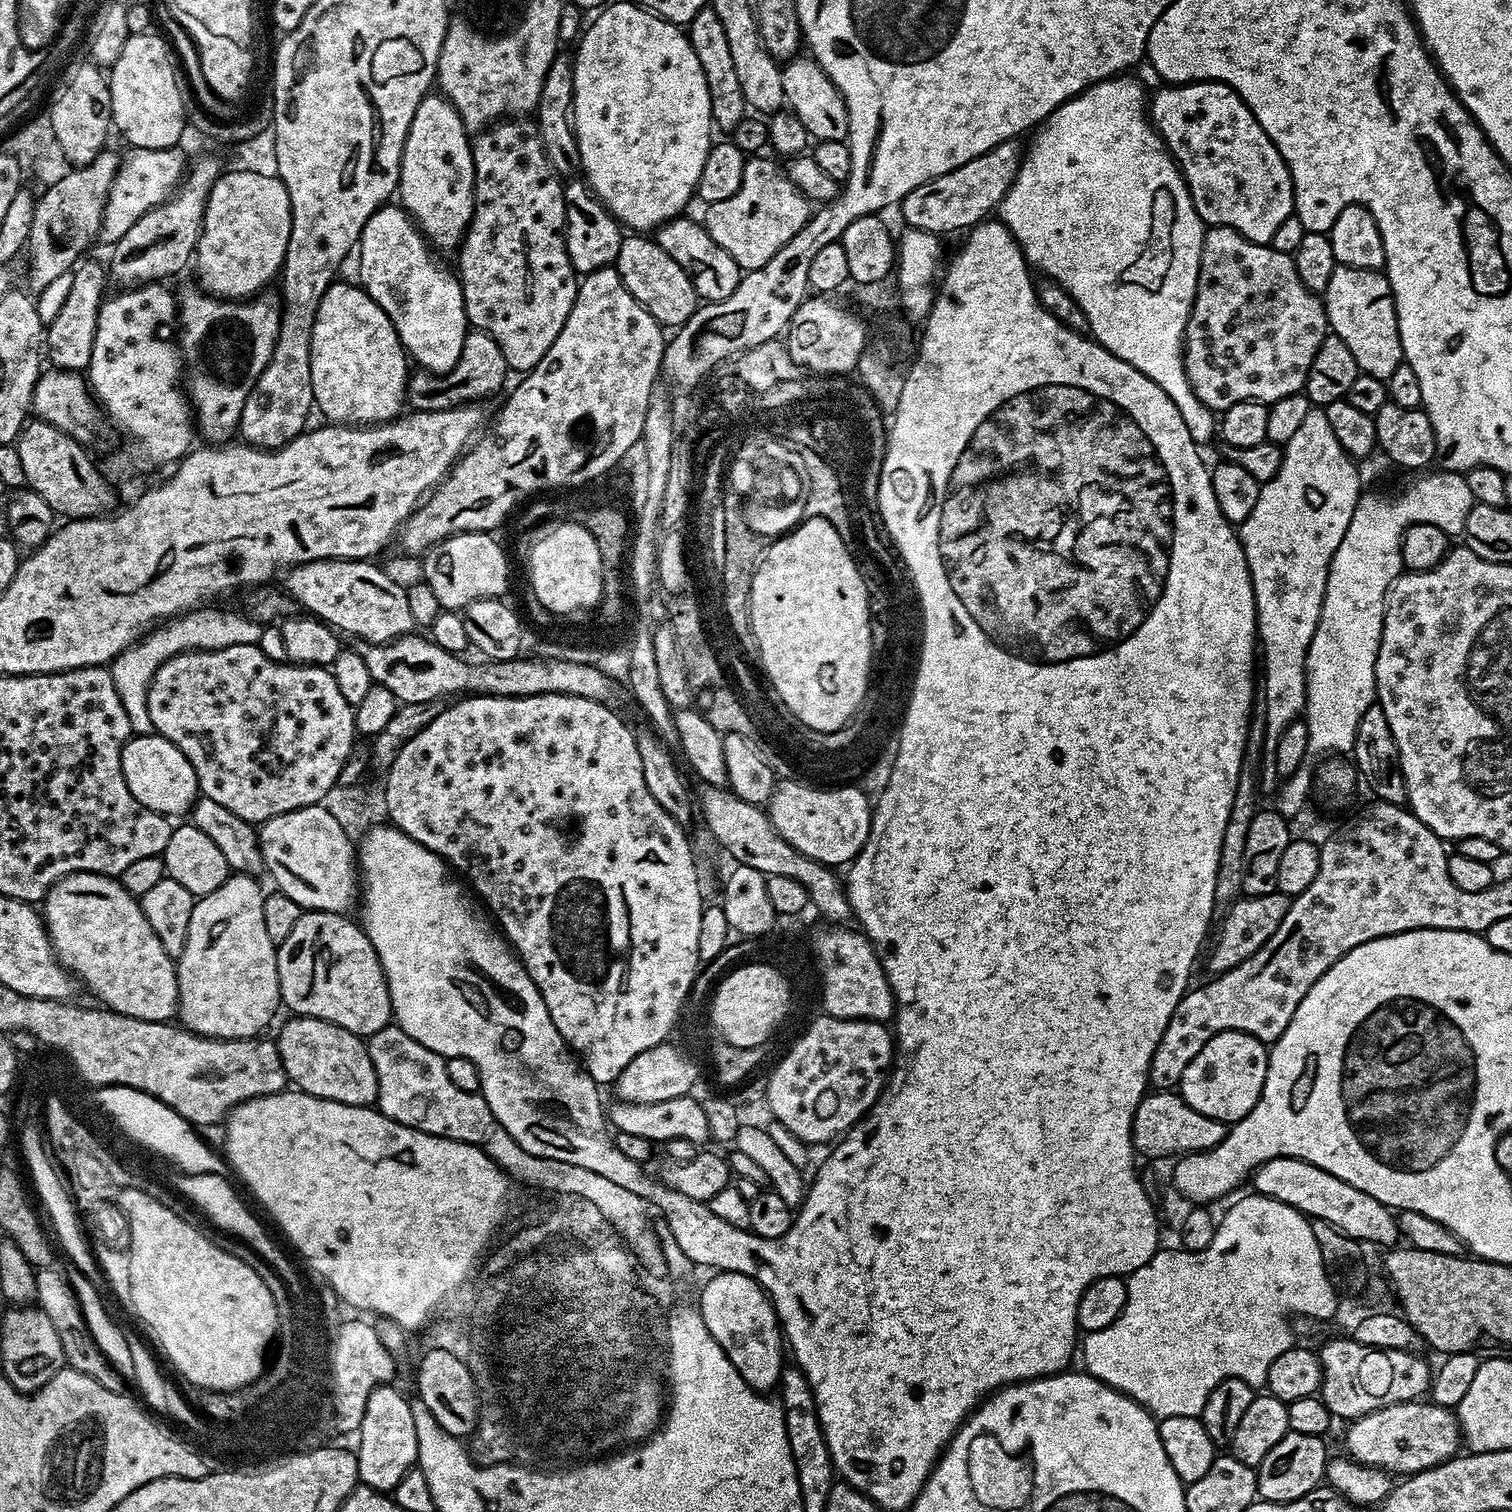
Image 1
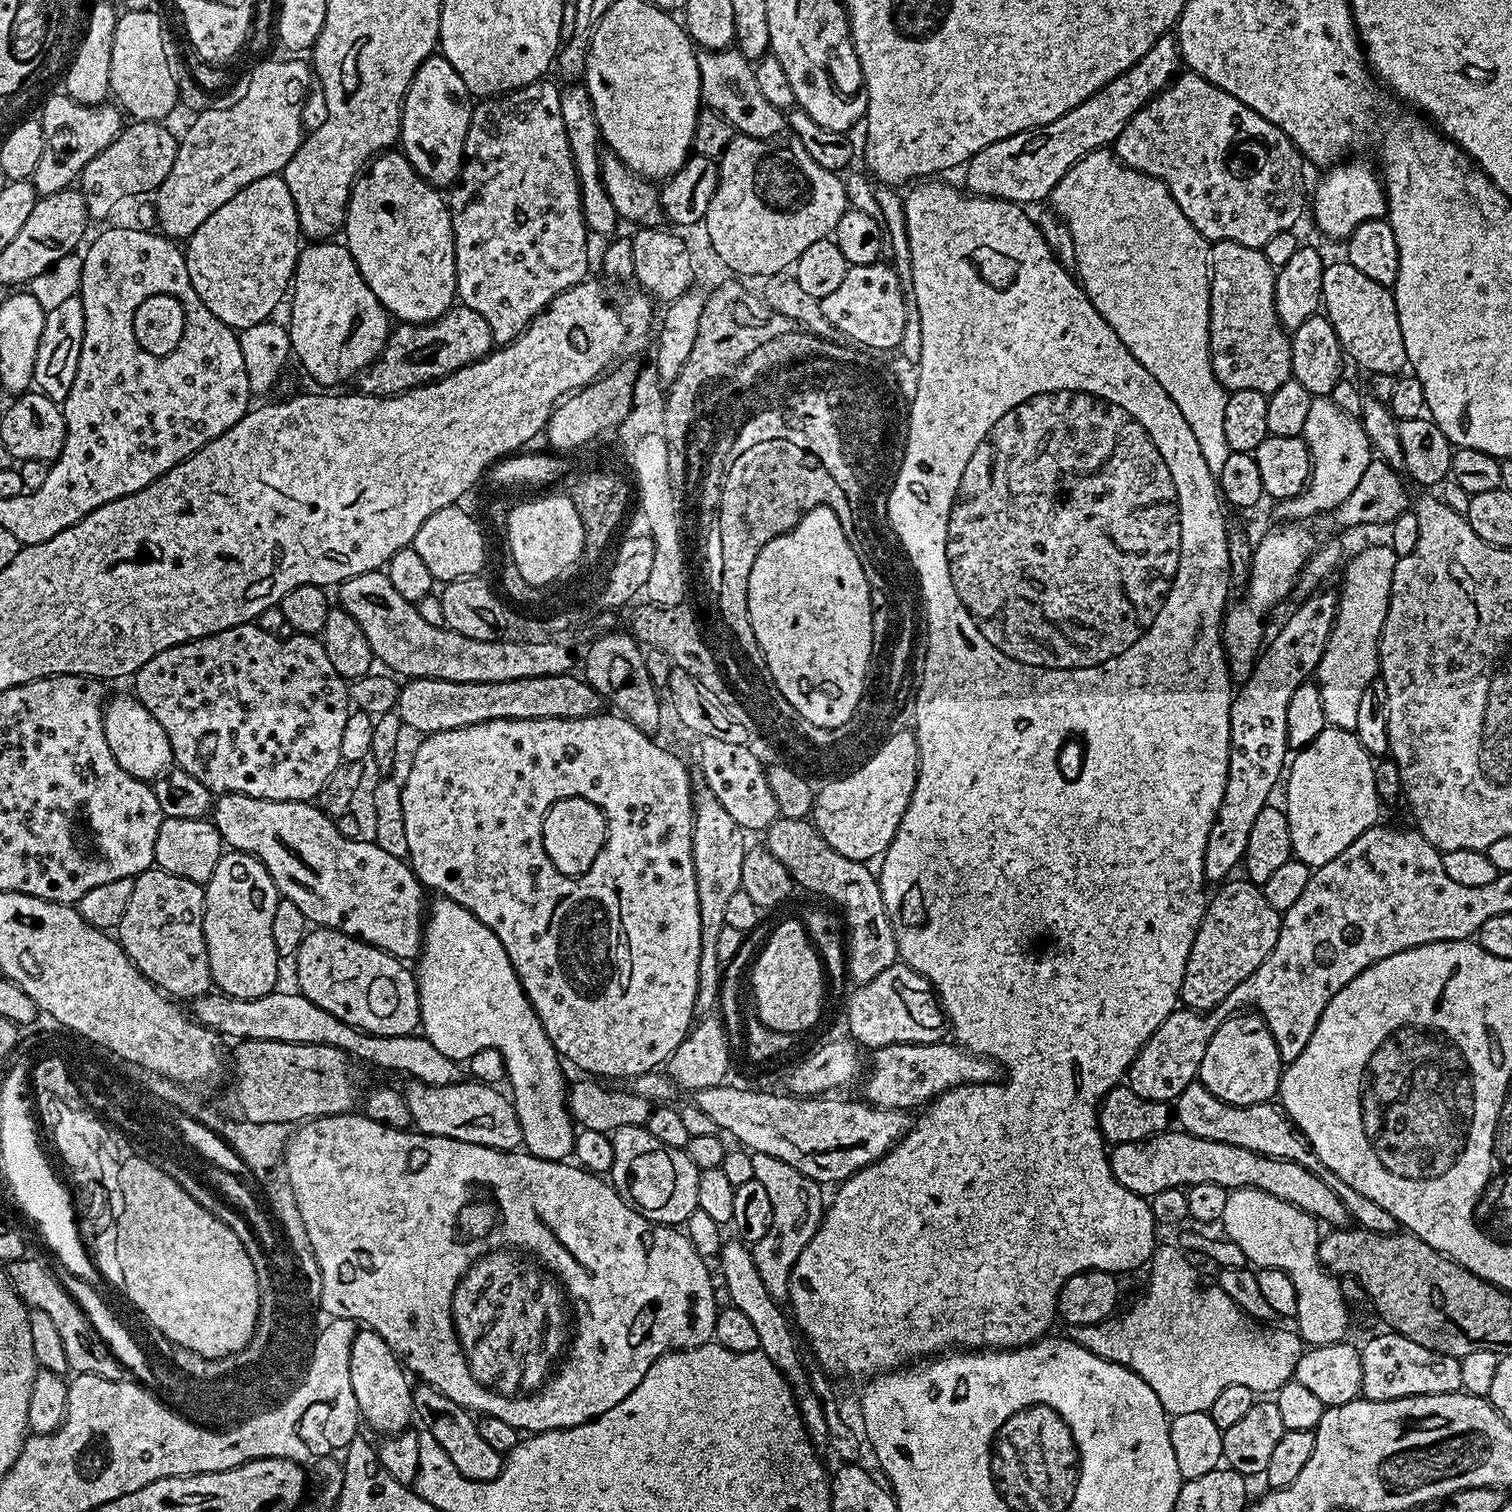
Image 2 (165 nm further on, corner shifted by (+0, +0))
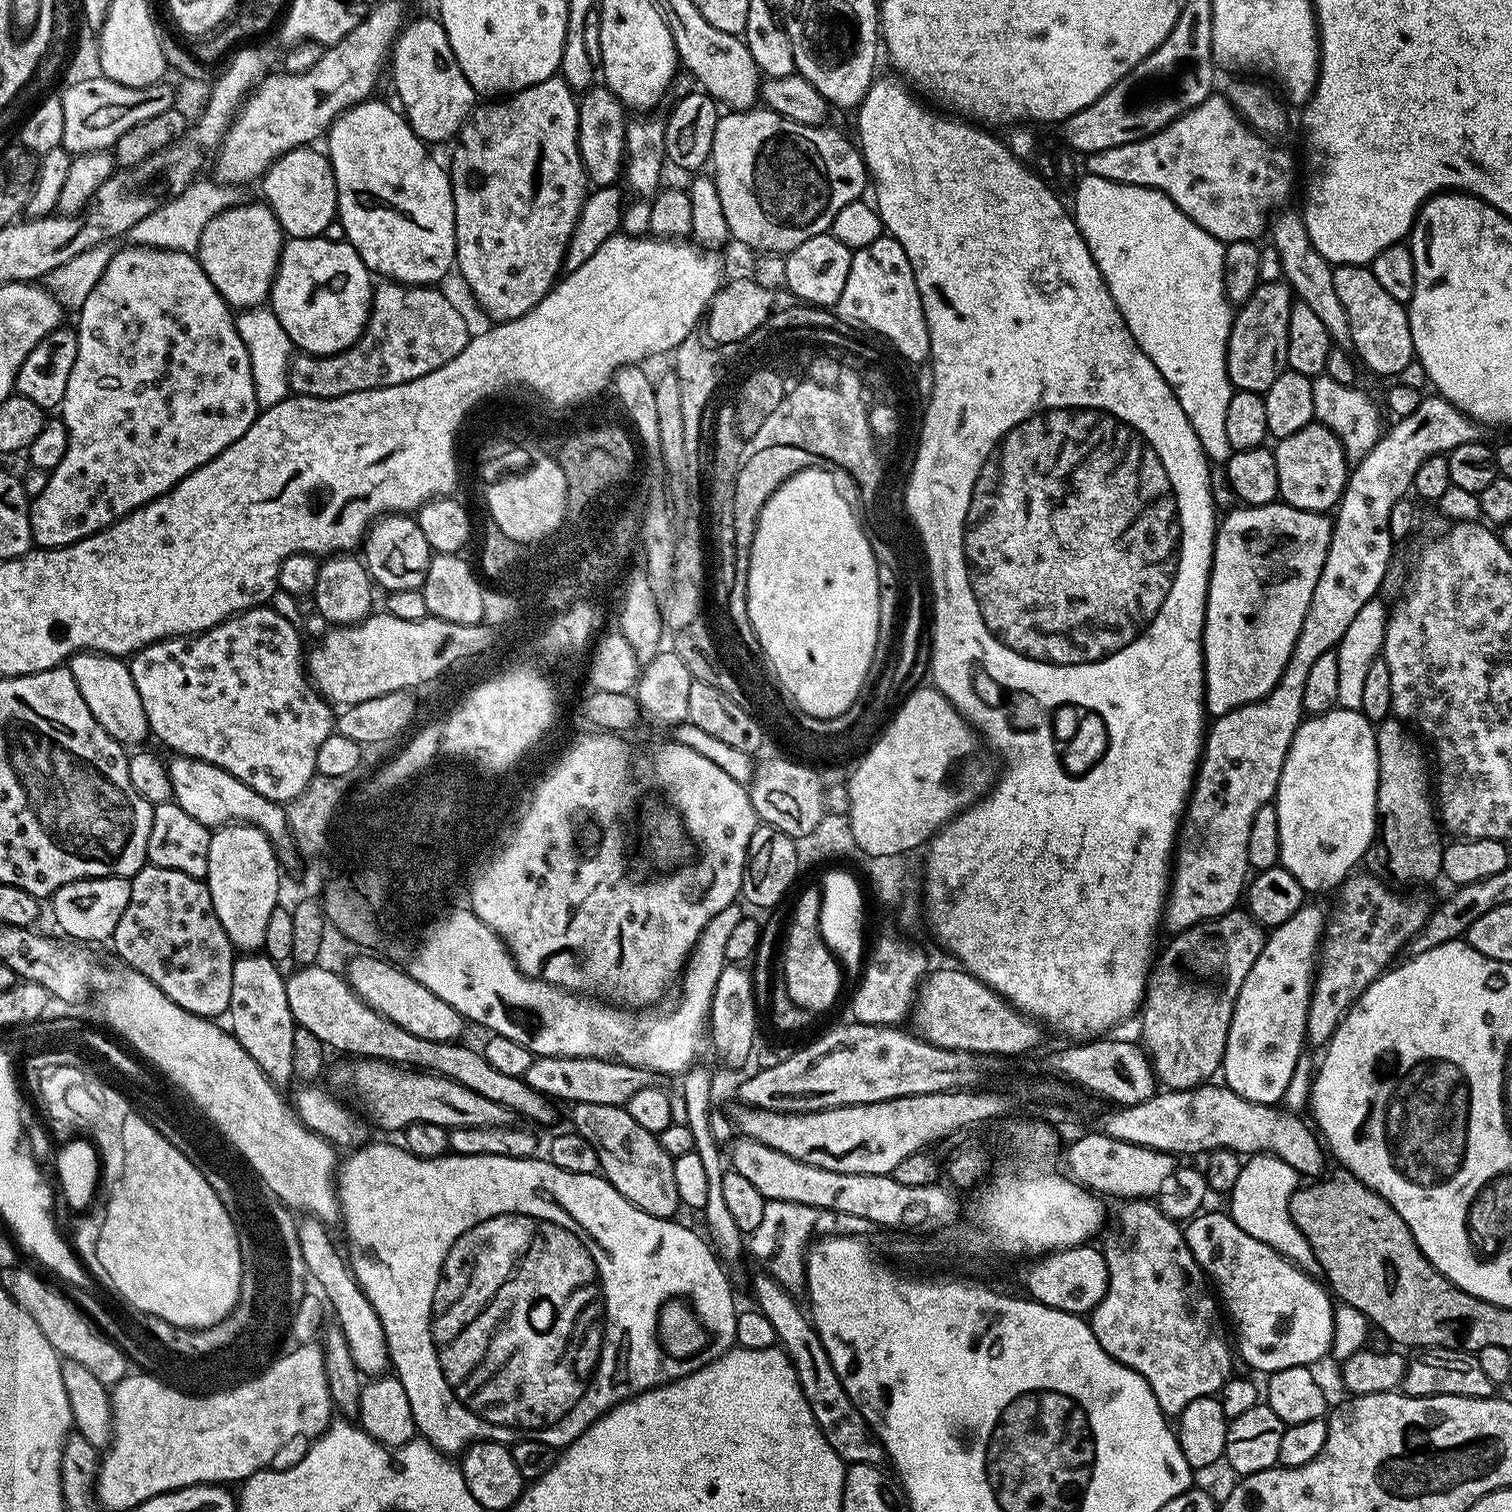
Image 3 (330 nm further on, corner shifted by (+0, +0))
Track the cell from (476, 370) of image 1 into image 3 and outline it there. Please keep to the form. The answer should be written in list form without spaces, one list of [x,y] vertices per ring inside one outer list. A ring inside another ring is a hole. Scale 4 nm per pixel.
[[[385,279],[377,283],[372,289],[372,312],[368,316],[368,325],[364,327],[363,334],[346,351],[339,352],[333,356],[309,356],[307,354],[296,354],[291,358],[288,372],[288,387],[297,396],[317,396],[318,398],[334,398],[342,394],[354,394],[358,390],[374,390],[375,388],[385,388],[386,386],[398,386],[402,382],[414,382],[422,378],[422,374],[430,374],[430,370],[438,370],[450,362],[450,358],[458,358],[462,350],[467,346],[470,339],[468,332],[468,320],[440,293],[441,289],[436,286],[425,286],[422,284],[397,284],[395,280]]]

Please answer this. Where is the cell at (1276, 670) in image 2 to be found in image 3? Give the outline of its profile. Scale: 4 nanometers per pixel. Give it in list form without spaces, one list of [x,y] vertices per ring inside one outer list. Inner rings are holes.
[[[1439,394],[1431,395],[1425,395],[1421,399],[1414,414],[1399,417],[1395,421],[1396,425],[1381,435],[1374,450],[1370,450],[1370,454],[1366,454],[1366,458],[1359,460],[1349,471],[1344,493],[1334,512],[1326,562],[1322,566],[1318,586],[1314,586],[1314,598],[1310,598],[1306,622],[1302,622],[1298,642],[1294,642],[1290,662],[1278,686],[1274,686],[1274,690],[1270,690],[1270,694],[1266,694],[1266,698],[1258,702],[1230,710],[1225,716],[1215,717],[1213,724],[1216,725],[1207,729],[1200,766],[1196,769],[1196,783],[1192,786],[1192,795],[1188,797],[1188,807],[1184,809],[1184,819],[1180,822],[1176,837],[1174,867],[1163,918],[1163,923],[1167,927],[1169,924],[1172,930],[1193,928],[1203,920],[1213,920],[1233,911],[1239,905],[1236,904],[1239,900],[1241,903],[1242,893],[1250,876],[1246,854],[1246,842],[1250,842],[1250,826],[1254,822],[1254,814],[1258,814],[1258,810],[1262,810],[1262,806],[1275,797],[1290,742],[1301,720],[1305,719],[1302,693],[1306,687],[1306,678],[1310,675],[1310,666],[1314,666],[1314,661],[1321,654],[1335,649],[1350,627],[1350,622],[1354,622],[1358,610],[1362,610],[1366,602],[1377,599],[1379,592],[1376,591],[1383,586],[1384,579],[1388,576],[1394,547],[1390,534],[1390,510],[1394,502],[1405,499],[1413,491],[1414,474],[1418,474],[1418,466],[1422,466],[1426,458],[1443,456],[1453,452],[1458,446],[1481,439],[1481,425],[1460,412],[1458,406],[1454,406],[1449,400],[1443,400]]]

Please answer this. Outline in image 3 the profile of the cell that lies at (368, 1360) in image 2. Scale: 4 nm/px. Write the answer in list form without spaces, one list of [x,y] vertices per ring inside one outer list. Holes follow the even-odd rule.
[[[304,1216],[296,1224],[298,1246],[301,1247],[309,1277],[320,1284],[321,1290],[319,1291],[326,1300],[328,1298],[336,1312],[337,1320],[335,1321],[343,1330],[346,1342],[349,1343],[350,1354],[353,1355],[355,1365],[358,1366],[361,1375],[375,1378],[383,1375],[390,1366],[385,1331],[382,1328],[381,1319],[373,1309],[373,1304],[366,1298],[355,1276],[352,1275],[345,1257],[341,1251],[339,1254],[328,1232],[330,1232],[329,1227],[312,1216]]]

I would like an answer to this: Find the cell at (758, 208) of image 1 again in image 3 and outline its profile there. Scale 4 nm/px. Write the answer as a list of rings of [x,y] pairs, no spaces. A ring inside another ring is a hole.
[[[757,106],[751,110],[728,110],[716,121],[714,130],[714,146],[712,147],[712,158],[710,161],[711,171],[718,186],[718,198],[722,201],[722,212],[726,214],[726,226],[728,235],[733,241],[745,244],[748,248],[757,248],[760,254],[787,254],[794,251],[806,238],[823,236],[831,229],[834,218],[838,218],[838,210],[842,206],[850,206],[850,202],[861,199],[865,195],[864,187],[869,187],[870,177],[868,169],[864,166],[864,158],[860,155],[860,149],[855,143],[852,144],[833,126],[806,126],[793,120],[788,120],[785,116],[779,116],[776,112],[769,112],[763,106]]]

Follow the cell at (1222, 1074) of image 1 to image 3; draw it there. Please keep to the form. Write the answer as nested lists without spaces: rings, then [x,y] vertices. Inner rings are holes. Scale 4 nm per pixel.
[[[1312,902],[1305,903],[1303,908],[1286,918],[1286,922],[1267,933],[1262,954],[1258,954],[1258,962],[1250,966],[1250,974],[1246,974],[1242,990],[1238,990],[1230,1030],[1226,1034],[1222,1083],[1234,1094],[1250,1102],[1279,1105],[1286,1094],[1286,1086],[1290,1086],[1290,1078],[1294,1078],[1302,1058],[1303,1052],[1300,1051],[1306,1048],[1306,1018],[1314,973],[1318,967],[1318,945],[1323,941],[1325,927],[1326,912]]]

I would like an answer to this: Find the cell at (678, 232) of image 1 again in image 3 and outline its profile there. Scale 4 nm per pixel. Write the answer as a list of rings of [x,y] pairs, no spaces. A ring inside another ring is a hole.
[[[607,86],[589,88],[579,97],[578,103],[578,150],[584,163],[584,174],[593,185],[615,185],[616,179],[621,179],[625,163],[626,109]]]

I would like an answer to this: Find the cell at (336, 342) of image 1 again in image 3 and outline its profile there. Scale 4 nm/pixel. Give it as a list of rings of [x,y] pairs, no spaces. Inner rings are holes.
[[[323,235],[285,239],[270,295],[270,309],[289,335],[293,349],[309,356],[333,356],[354,346],[372,312],[373,273],[369,272],[352,244],[340,238],[326,239]]]

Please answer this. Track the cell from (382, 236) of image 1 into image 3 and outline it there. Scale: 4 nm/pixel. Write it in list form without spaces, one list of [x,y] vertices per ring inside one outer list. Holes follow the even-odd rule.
[[[376,99],[347,108],[326,133],[326,155],[337,184],[338,226],[344,231],[343,239],[354,246],[369,272],[377,277],[395,280],[397,284],[436,286],[456,263],[452,177],[449,169],[428,153],[429,145],[414,134],[407,115]]]

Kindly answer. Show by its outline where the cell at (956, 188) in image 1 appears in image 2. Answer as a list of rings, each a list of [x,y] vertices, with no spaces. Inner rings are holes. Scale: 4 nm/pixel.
[[[1165,34],[1158,38],[1158,42],[1154,42],[1152,49],[1135,66],[1099,88],[1093,96],[1086,98],[1086,102],[1074,106],[1074,110],[1062,114],[1062,118],[1054,118],[1054,122],[1046,122],[1046,126],[1002,138],[1002,142],[994,142],[978,150],[978,154],[974,154],[966,165],[967,191],[974,196],[1009,200],[1021,206],[1036,204],[1039,200],[1047,201],[1054,186],[1058,186],[1062,174],[1066,174],[1070,166],[1074,166],[1086,154],[1115,145],[1118,134],[1126,130],[1126,122],[1130,122],[1130,118],[1134,118],[1134,114],[1138,114],[1146,102],[1167,88],[1181,68],[1180,47],[1176,45],[1176,37]]]

